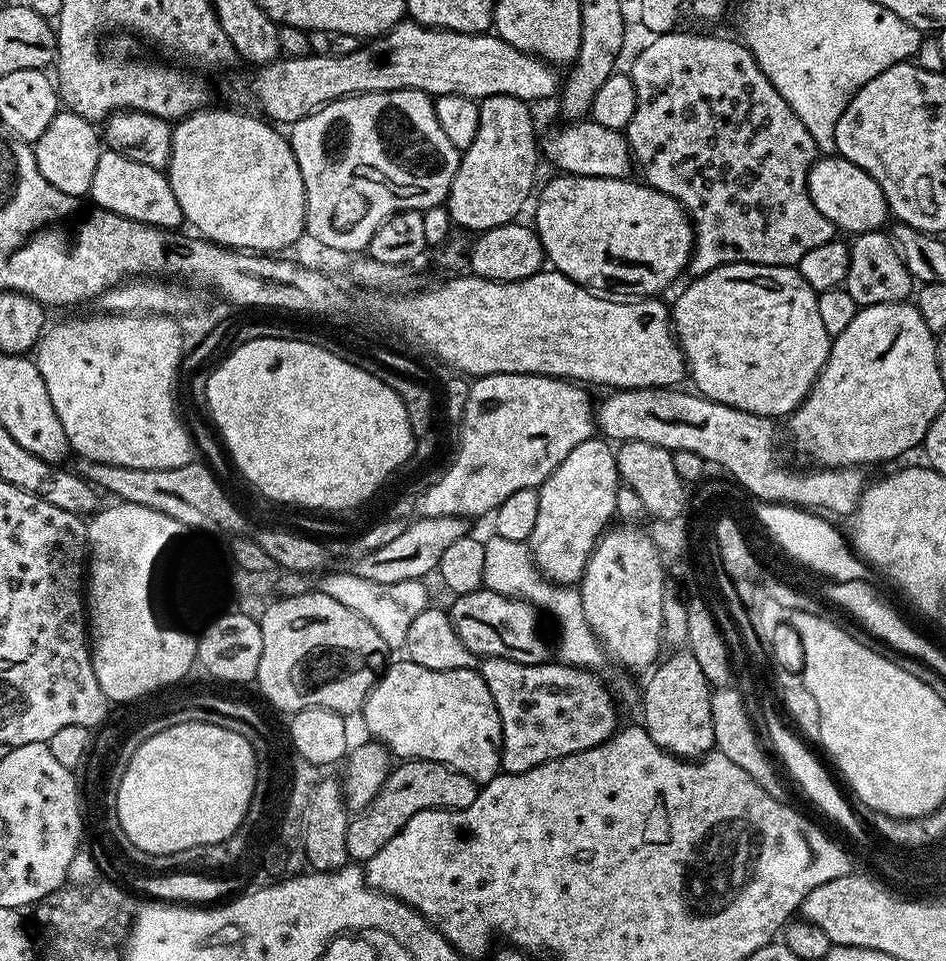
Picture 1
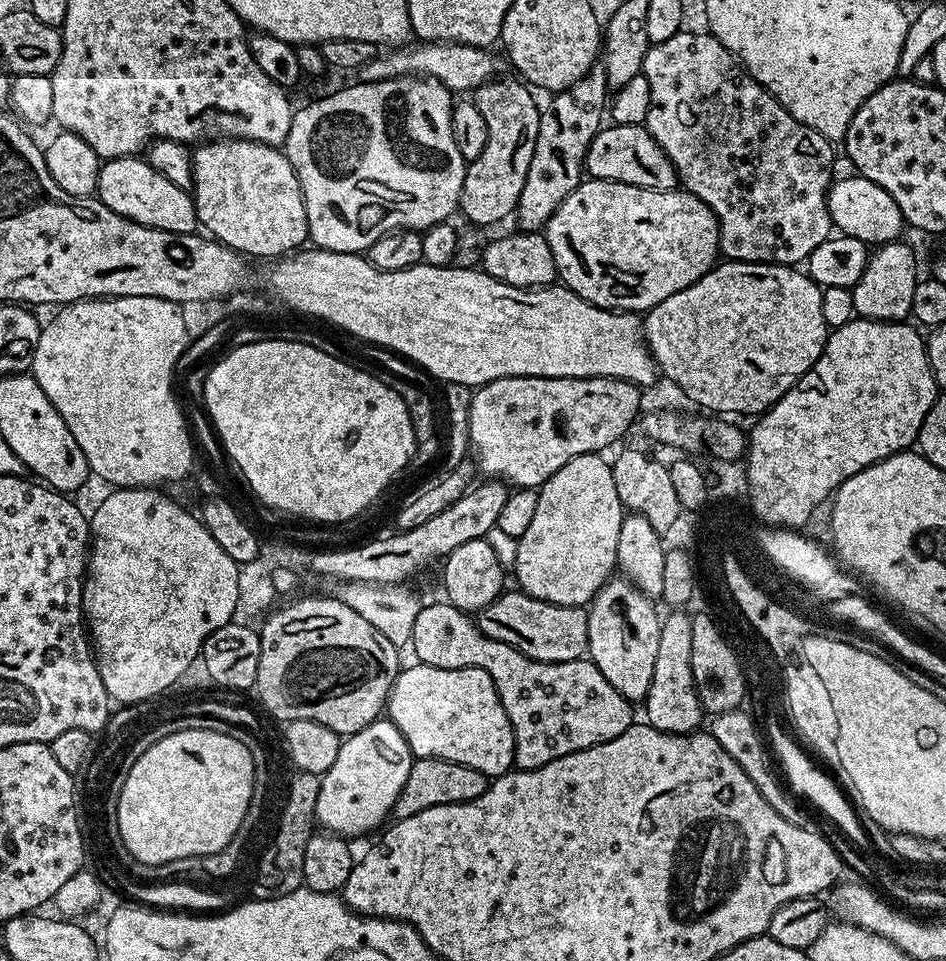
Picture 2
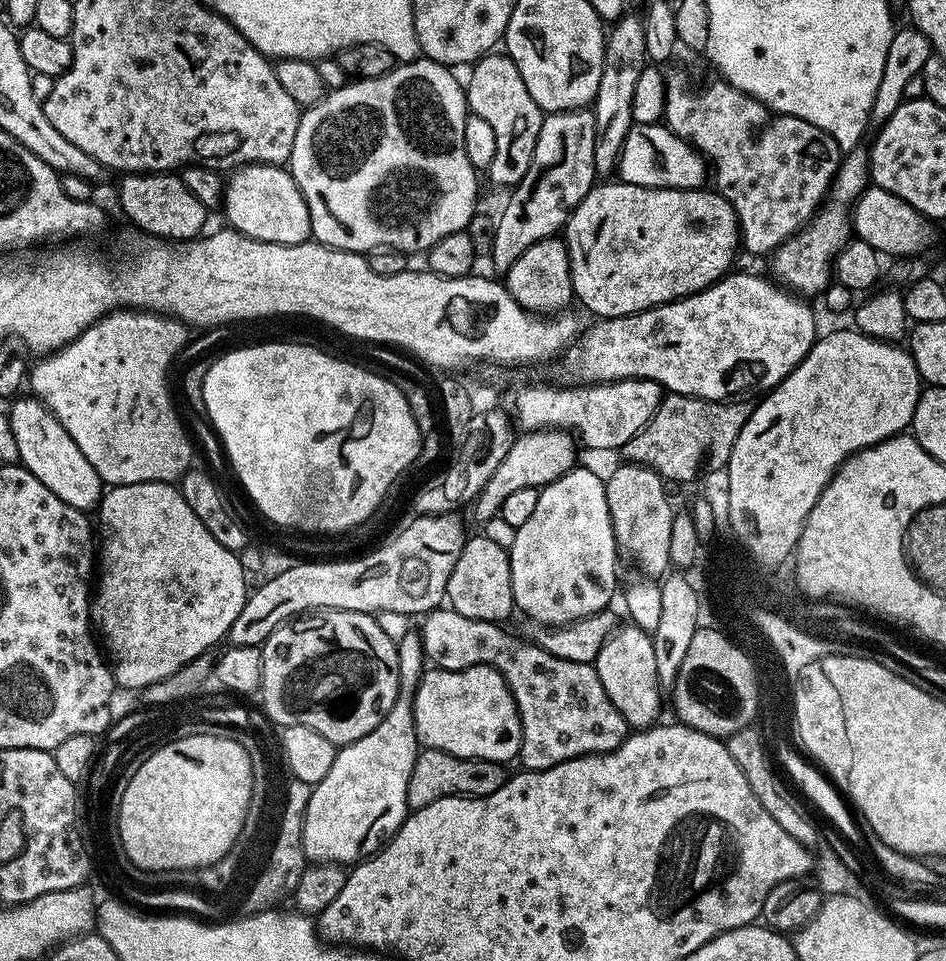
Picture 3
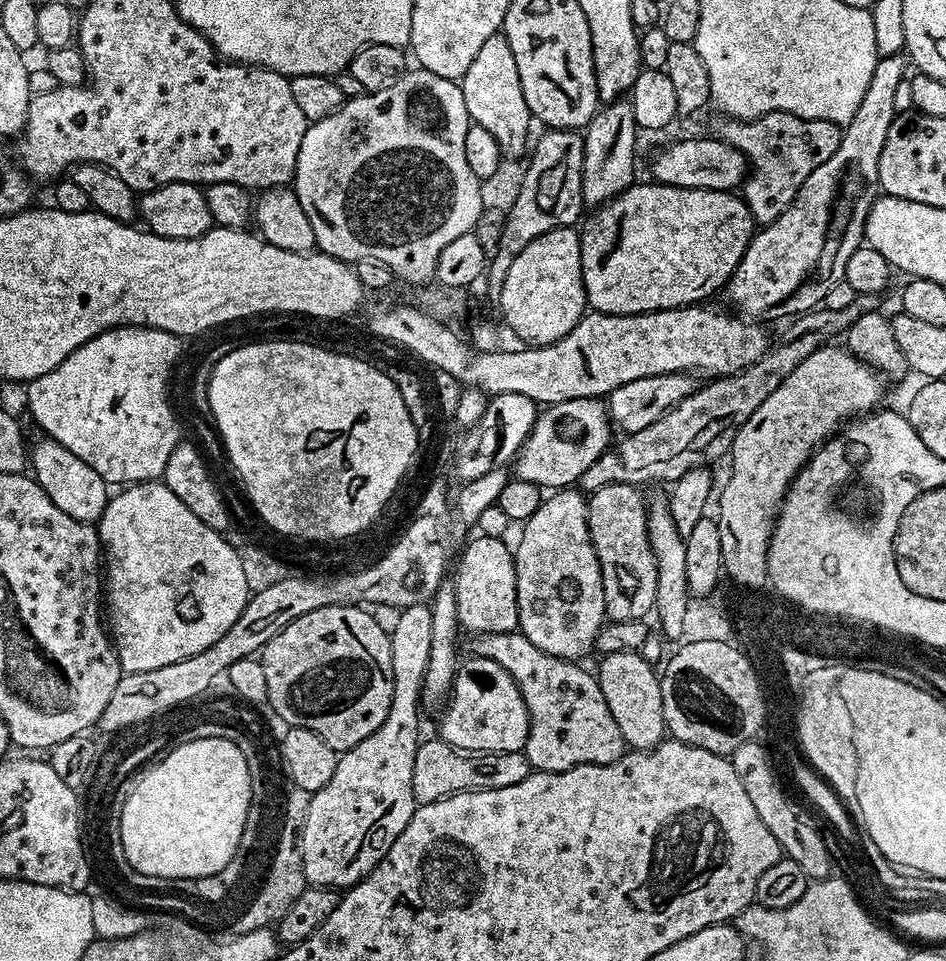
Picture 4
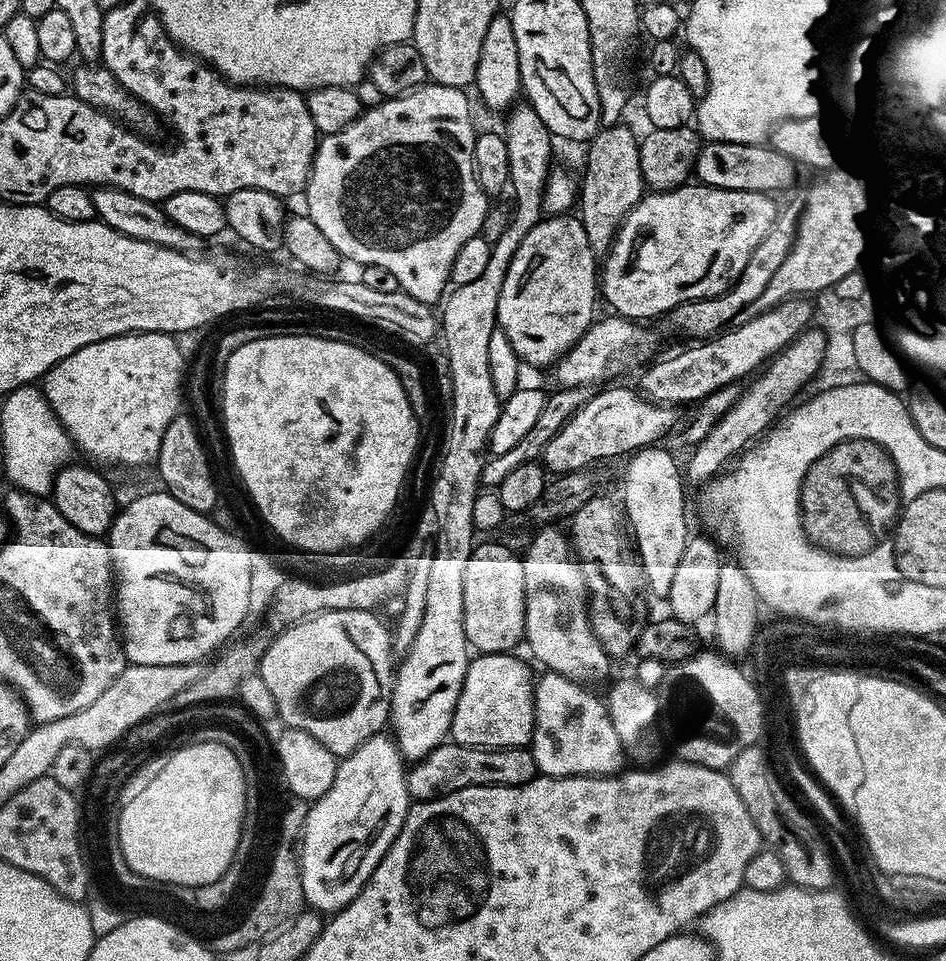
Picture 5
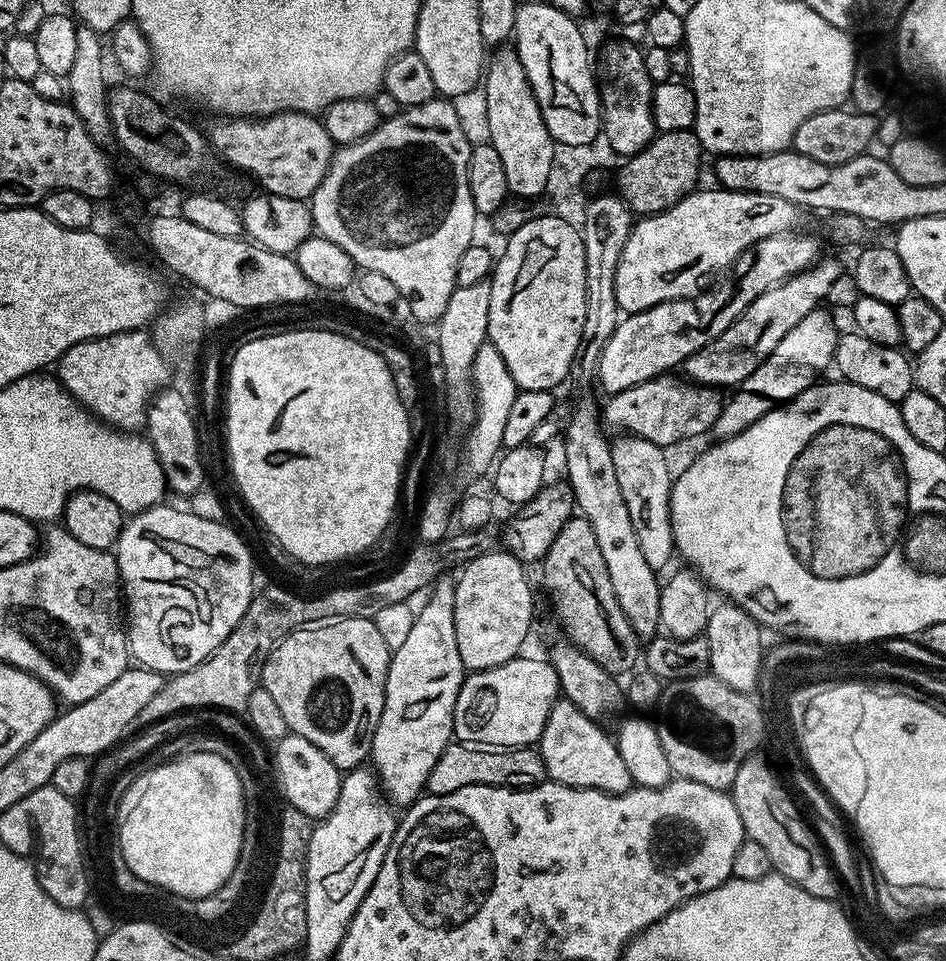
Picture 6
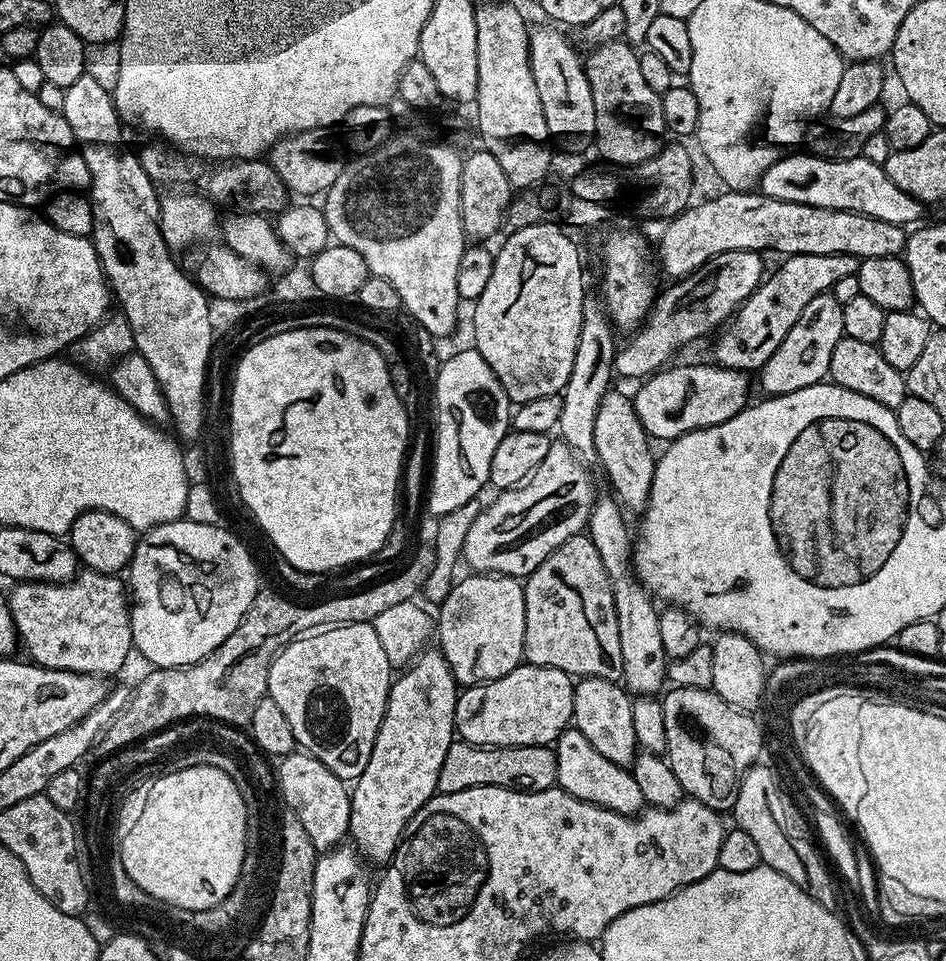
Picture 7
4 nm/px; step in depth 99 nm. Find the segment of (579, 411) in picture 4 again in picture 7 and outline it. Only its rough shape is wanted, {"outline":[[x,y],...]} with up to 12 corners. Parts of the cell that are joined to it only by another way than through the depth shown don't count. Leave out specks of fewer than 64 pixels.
{"outline":[[721,364],[652,373],[632,405],[653,441],[748,407],[749,373]]}

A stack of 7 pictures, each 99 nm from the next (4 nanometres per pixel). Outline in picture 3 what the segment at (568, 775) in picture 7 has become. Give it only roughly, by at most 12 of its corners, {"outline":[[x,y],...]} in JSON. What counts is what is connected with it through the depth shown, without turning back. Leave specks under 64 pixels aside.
{"outline":[[441,606],[429,665],[502,674],[529,772],[630,735],[592,664]]}

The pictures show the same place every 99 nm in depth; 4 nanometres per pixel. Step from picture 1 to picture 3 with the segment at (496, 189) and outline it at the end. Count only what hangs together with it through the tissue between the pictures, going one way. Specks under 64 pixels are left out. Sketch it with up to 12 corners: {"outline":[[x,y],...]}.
{"outline":[[489,54],[466,76],[469,113],[494,129],[486,169],[505,190],[530,170],[545,113],[518,66]]}

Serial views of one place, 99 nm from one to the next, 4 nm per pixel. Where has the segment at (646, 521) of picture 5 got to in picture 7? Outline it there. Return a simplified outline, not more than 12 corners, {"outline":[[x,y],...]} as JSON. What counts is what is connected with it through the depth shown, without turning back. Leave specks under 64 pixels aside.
{"outline":[[607,391],[594,450],[629,513],[648,504],[657,461],[632,396]]}

